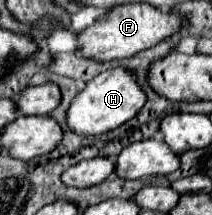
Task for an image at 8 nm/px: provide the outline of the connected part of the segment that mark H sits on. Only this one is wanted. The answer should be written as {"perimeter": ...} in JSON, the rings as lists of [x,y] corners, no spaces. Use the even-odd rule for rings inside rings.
{"perimeter":[[[111,68],[87,82],[85,88],[73,98],[67,110],[67,126],[79,136],[99,136],[131,120],[143,108],[143,104],[145,94],[137,86],[133,72],[129,72],[127,68]]]}

